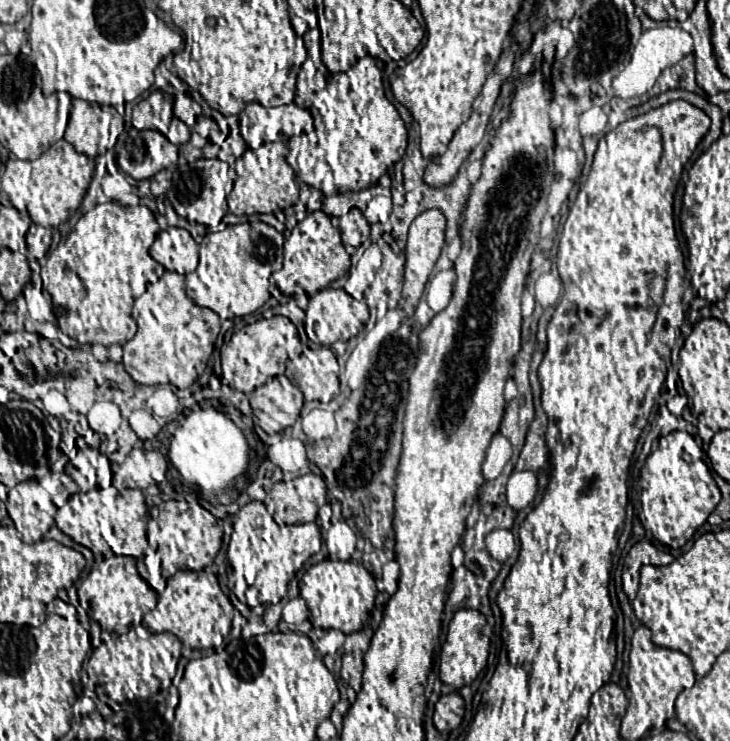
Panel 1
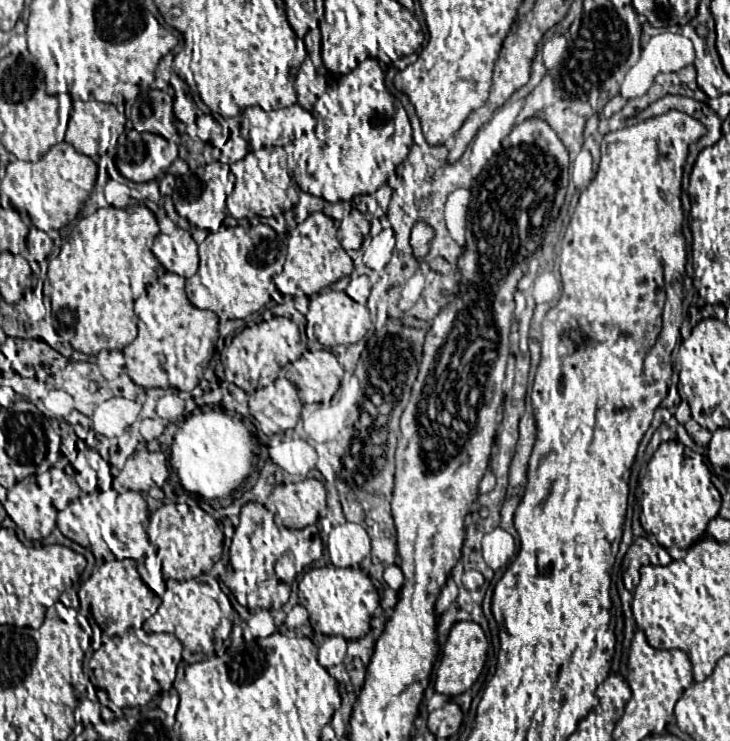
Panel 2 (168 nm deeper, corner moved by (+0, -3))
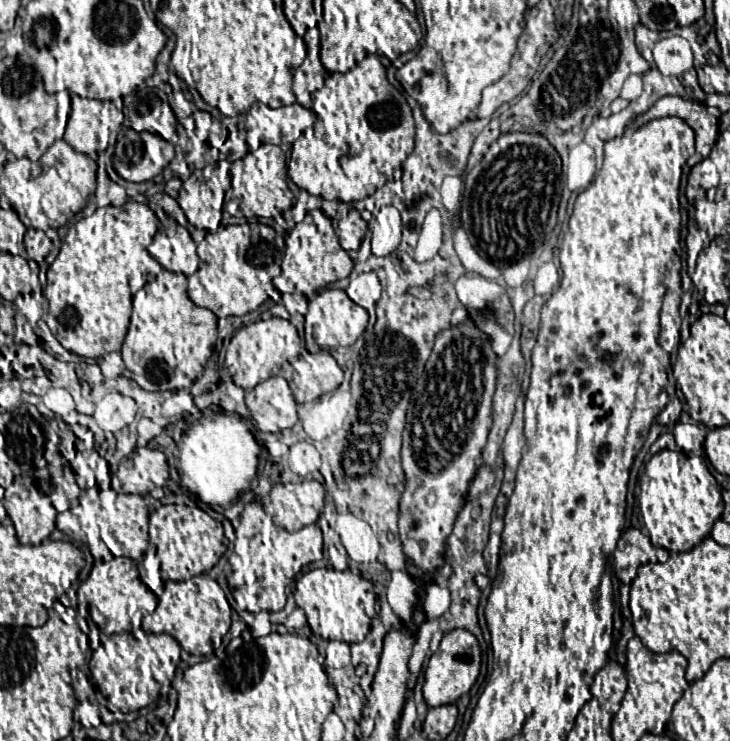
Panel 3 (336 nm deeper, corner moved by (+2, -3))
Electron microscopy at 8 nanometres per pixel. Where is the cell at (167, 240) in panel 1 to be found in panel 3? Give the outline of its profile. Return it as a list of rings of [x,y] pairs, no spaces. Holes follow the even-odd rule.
[[[176,222],[166,228],[162,226],[156,232],[154,242],[148,246],[148,252],[170,272],[190,276],[198,270],[196,244],[190,238],[188,230]]]

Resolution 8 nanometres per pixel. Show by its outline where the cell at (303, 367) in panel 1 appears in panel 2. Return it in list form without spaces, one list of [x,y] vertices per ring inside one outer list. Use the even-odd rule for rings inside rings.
[[[304,350],[300,358],[290,364],[288,378],[296,384],[298,396],[304,404],[330,402],[340,386],[344,368],[338,364],[336,356],[328,350],[310,352]]]

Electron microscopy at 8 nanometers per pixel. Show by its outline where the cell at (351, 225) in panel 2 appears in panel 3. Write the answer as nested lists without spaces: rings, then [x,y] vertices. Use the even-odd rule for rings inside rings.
[[[350,208],[350,212],[338,222],[338,239],[344,250],[358,250],[360,248],[364,232],[368,229],[367,222],[362,220],[358,210]]]

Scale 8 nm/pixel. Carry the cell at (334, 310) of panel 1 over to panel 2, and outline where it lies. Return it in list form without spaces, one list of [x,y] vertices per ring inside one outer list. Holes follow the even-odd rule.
[[[324,290],[316,296],[312,296],[306,320],[308,320],[308,328],[312,328],[312,334],[316,336],[316,340],[326,348],[334,348],[338,344],[342,344],[342,346],[356,344],[358,340],[362,340],[366,336],[366,332],[372,326],[368,308],[350,300],[350,296],[346,292],[338,292],[338,290]]]

